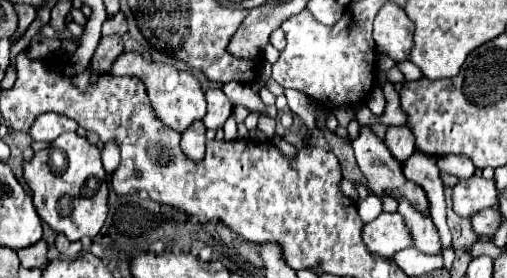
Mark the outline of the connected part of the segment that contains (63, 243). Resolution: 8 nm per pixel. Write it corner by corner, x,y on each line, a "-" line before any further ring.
57,234
57,240
55,240
55,248
69,260
77,258
77,254
83,250
83,244
81,242
69,242
63,234

